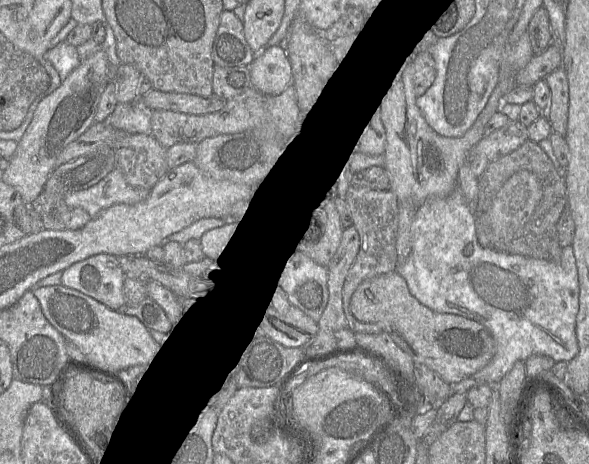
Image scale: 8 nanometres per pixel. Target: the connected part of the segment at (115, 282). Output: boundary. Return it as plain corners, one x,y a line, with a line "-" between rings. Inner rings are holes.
98,254
64,270
61,284
90,296
112,310
120,311
127,305
123,292
125,278
118,257

